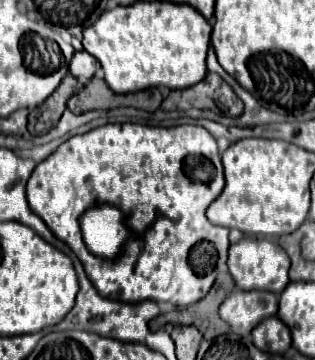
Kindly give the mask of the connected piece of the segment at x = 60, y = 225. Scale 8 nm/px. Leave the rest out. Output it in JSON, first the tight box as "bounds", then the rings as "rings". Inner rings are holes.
{"bounds":[26,123,228,307],"rings":[[[124,123],[124,125],[104,125],[104,127],[92,129],[84,135],[76,135],[76,137],[70,137],[68,141],[64,141],[50,157],[46,157],[42,163],[36,165],[36,169],[32,171],[28,185],[26,185],[26,197],[28,197],[30,209],[50,227],[50,231],[60,241],[64,241],[76,253],[76,257],[84,265],[88,279],[92,279],[92,285],[100,291],[100,295],[104,295],[108,299],[122,301],[122,303],[138,303],[138,301],[150,299],[150,301],[168,301],[176,307],[186,307],[190,303],[196,303],[198,299],[202,299],[210,291],[210,287],[216,279],[216,263],[220,257],[218,251],[228,249],[228,229],[212,225],[206,217],[208,205],[222,193],[222,189],[224,189],[224,171],[222,171],[222,163],[220,163],[220,153],[218,153],[214,137],[204,127],[178,125],[178,127],[166,129],[166,127],[144,127],[144,125]],[[94,203],[112,203],[114,207],[120,207],[120,211],[124,211],[124,217],[128,219],[128,227],[132,227],[132,239],[128,239],[128,255],[124,255],[124,259],[120,259],[120,263],[108,263],[108,259],[96,259],[96,255],[88,255],[88,247],[84,247],[84,241],[80,239],[80,215],[88,207],[94,207]]]}

